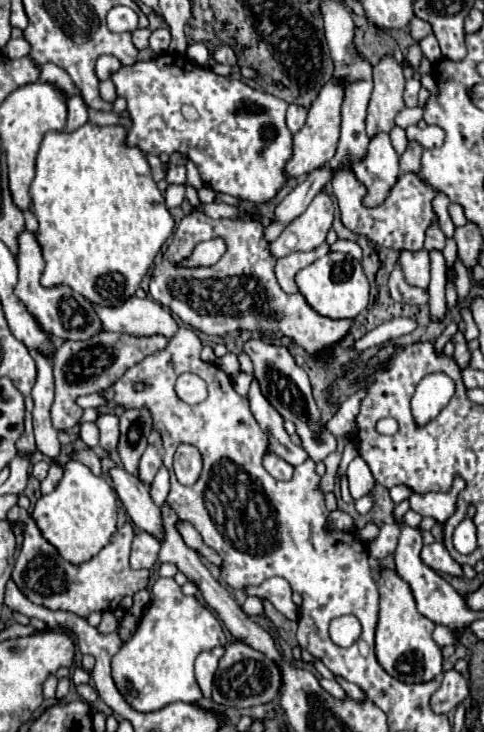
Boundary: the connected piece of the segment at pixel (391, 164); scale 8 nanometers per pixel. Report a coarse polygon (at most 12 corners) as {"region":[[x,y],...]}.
{"region":[[390,137],[370,139],[352,169],[368,189],[362,203],[382,205],[400,175]]}

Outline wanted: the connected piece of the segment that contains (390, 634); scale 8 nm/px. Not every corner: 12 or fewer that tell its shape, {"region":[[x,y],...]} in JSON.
{"region":[[396,571],[378,579],[376,659],[402,683],[442,677],[434,623]]}

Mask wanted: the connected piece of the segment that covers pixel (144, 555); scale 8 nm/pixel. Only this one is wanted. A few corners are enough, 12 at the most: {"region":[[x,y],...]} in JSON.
{"region":[[138,533],[132,543],[132,569],[152,569],[160,541]]}

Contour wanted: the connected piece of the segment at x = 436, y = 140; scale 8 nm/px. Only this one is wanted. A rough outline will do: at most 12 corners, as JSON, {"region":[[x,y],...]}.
{"region":[[436,125],[406,129],[408,141],[426,149],[444,143],[444,131]]}

